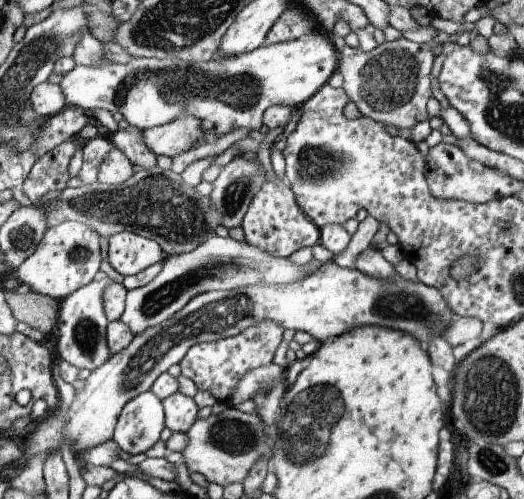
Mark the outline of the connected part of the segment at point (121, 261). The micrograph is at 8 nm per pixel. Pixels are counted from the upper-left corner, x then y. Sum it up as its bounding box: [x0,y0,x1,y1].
[109,231,166,275]

